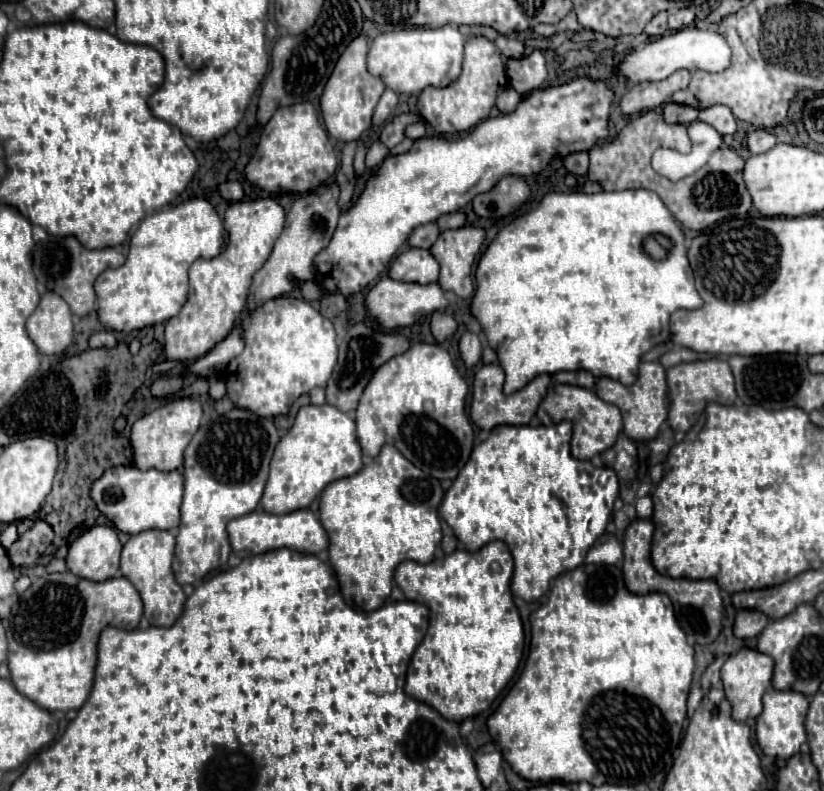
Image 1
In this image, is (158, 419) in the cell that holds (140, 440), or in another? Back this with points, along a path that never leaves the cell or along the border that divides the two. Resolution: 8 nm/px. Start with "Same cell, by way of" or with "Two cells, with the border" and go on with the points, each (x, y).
Same cell, by way of (143, 428)

